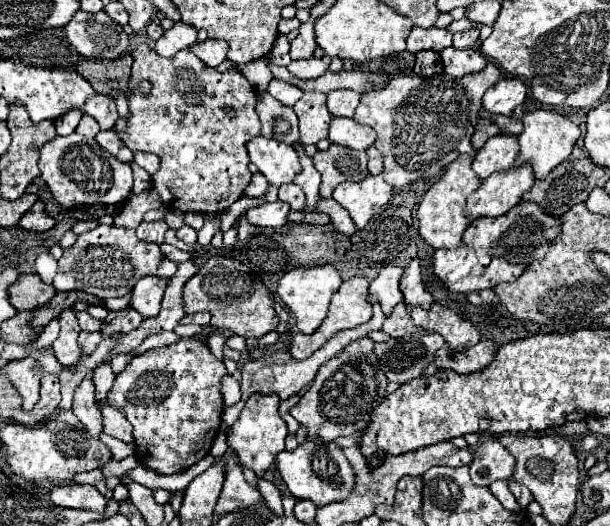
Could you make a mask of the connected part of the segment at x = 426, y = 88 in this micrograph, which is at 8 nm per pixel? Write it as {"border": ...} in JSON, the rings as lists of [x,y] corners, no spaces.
{"border":[[[489,62],[481,74],[465,74],[463,78],[447,78],[447,74],[421,78],[421,76],[395,76],[389,80],[387,88],[371,90],[361,96],[361,102],[355,110],[355,122],[367,124],[377,132],[375,146],[381,150],[385,158],[383,178],[395,186],[403,188],[419,178],[433,178],[443,172],[459,154],[475,156],[475,148],[471,146],[471,136],[479,122],[479,112],[483,108],[483,94],[501,78],[501,70],[497,64]]]}

